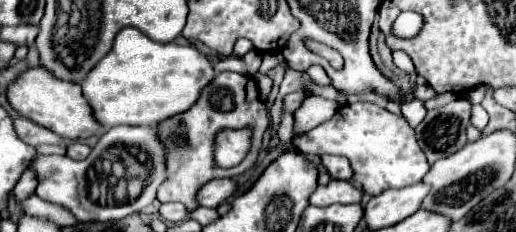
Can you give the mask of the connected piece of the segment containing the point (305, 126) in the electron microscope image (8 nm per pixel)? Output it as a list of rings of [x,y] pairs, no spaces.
[[[309,94],[303,104],[295,110],[293,118],[295,118],[295,126],[293,126],[293,136],[305,134],[309,130],[313,130],[315,126],[327,122],[335,112],[337,112],[337,104],[335,102],[327,102],[321,96],[313,96]]]

